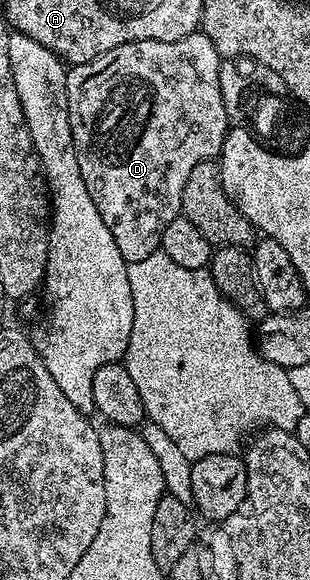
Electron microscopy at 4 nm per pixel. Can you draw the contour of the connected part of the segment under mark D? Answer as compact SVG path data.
M196 33L189 37L181 37L181 41L150 39L117 45L117 49L109 49L109 53L93 61L74 64L67 72L69 129L73 133L77 165L81 165L81 181L85 181L85 189L89 189L89 197L93 197L93 205L97 205L97 213L101 213L101 221L105 221L109 233L113 233L113 241L117 241L117 249L121 249L121 257L129 265L149 257L149 253L160 250L165 225L169 225L169 221L176 219L182 209L185 180L189 178L189 173L193 173L193 165L201 165L201 161L212 161L223 150L223 142L229 130L229 120L225 101L221 97L220 62L221 56L213 45L213 41L209 41L207 35Z

